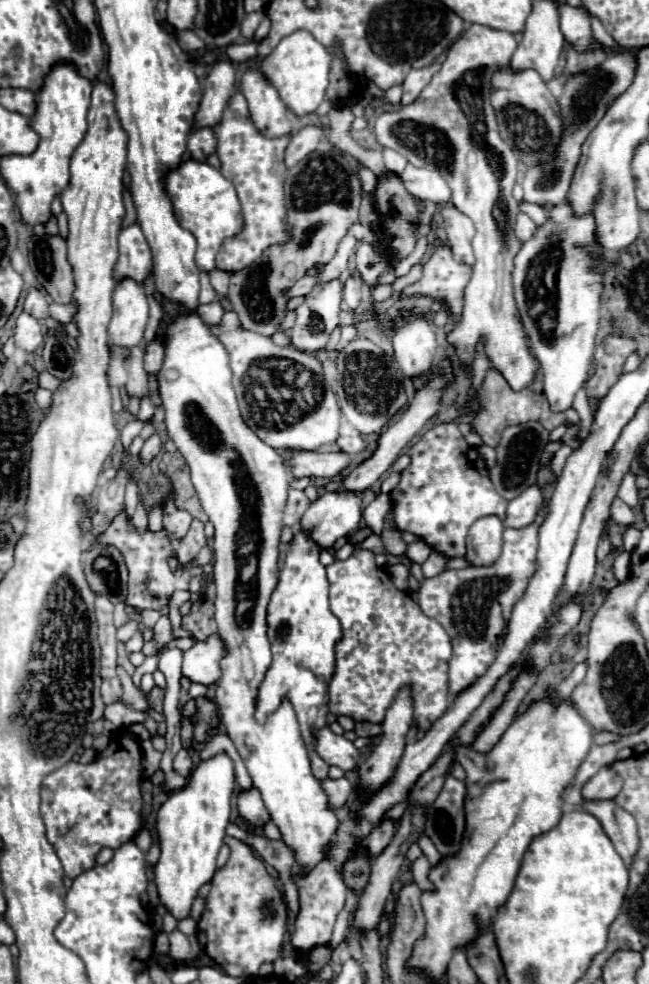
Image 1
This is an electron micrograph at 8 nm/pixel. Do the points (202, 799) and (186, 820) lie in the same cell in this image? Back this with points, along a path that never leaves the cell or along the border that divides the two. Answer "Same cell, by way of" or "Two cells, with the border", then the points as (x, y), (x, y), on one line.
Same cell, by way of (192, 806)

